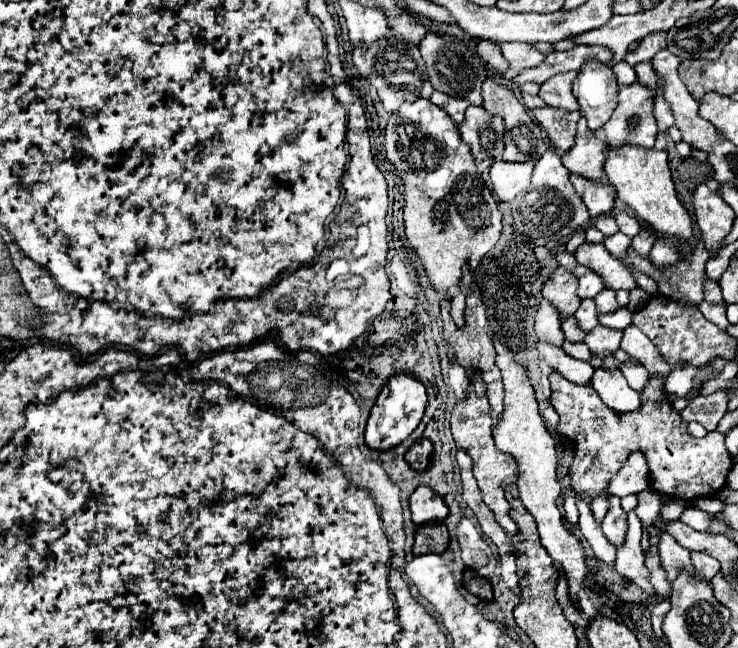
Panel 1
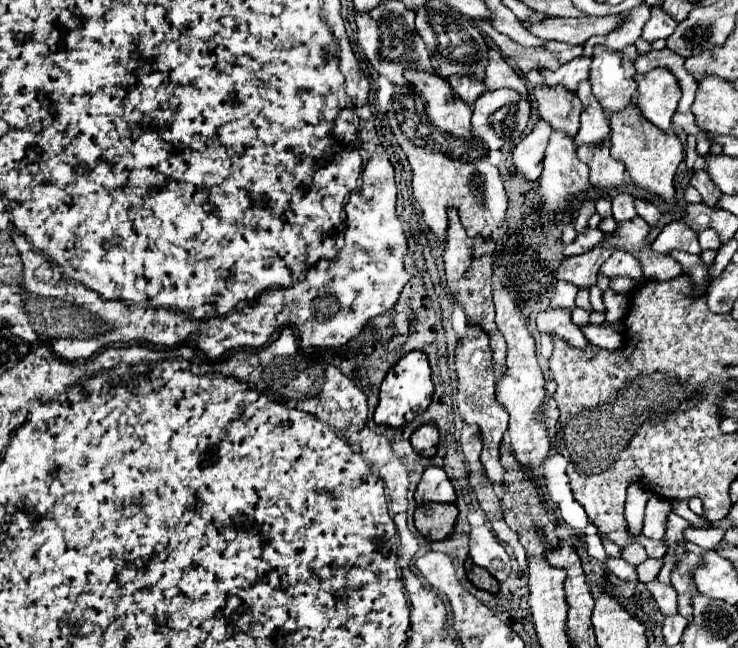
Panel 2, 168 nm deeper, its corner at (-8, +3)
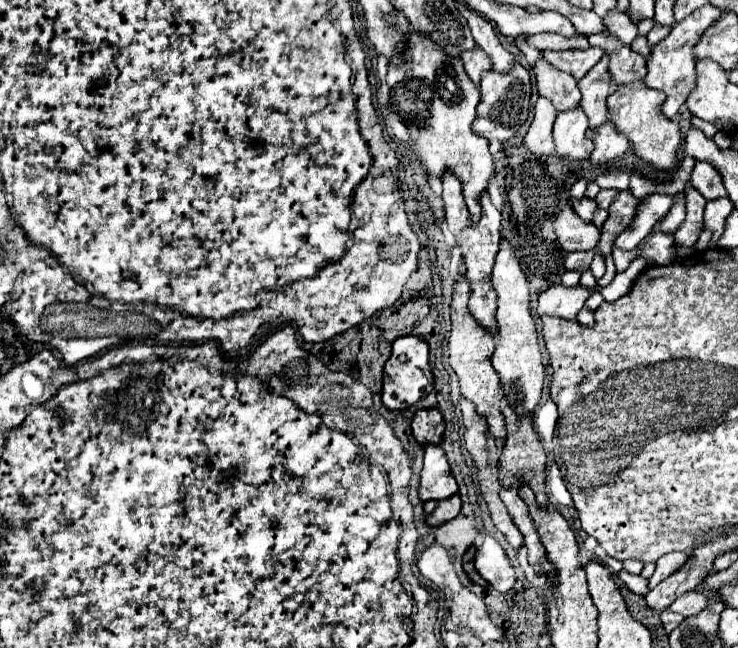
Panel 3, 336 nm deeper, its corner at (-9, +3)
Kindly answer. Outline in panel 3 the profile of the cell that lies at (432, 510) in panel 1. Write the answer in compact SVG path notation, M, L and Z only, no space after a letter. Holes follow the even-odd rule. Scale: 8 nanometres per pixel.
M425 446L425 464L421 470L419 498L427 500L447 500L457 494L457 482L447 464L445 452L441 446Z

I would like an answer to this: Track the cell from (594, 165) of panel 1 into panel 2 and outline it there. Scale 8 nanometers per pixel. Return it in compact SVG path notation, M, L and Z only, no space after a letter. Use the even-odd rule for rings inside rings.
M584 80L578 84L576 96L582 100L582 116L580 116L580 130L574 136L576 146L582 144L600 144L608 140L610 136L610 126L608 126L608 116L600 108L600 102L592 94L592 84L590 80Z

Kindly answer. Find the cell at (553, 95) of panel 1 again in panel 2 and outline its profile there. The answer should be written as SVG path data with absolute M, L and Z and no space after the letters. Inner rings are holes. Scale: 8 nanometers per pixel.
M578 56L566 64L562 64L558 70L542 70L542 76L546 80L548 86L556 86L562 84L566 86L570 92L576 92L580 80L588 78L588 68L590 68L592 56Z

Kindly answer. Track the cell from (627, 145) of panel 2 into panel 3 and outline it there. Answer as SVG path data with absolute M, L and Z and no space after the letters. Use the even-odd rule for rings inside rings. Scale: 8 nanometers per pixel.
M637 82L615 88L607 98L607 106L611 122L615 124L617 132L631 142L635 156L657 170L673 172L679 164L677 150L681 148L681 132L673 120L665 120L665 116L661 116L661 100L665 100L661 92L653 92L651 88L645 88L643 82Z

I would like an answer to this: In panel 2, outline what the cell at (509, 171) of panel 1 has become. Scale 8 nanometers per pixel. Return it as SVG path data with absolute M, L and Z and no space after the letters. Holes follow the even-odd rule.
M538 118L534 130L516 144L512 156L514 156L514 166L518 174L526 176L528 180L536 180L540 176L550 134L552 134L550 124Z

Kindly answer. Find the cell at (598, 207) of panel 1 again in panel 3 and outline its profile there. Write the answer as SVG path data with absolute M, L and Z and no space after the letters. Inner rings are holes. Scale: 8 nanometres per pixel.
M605 122L597 130L595 128L587 130L587 138L593 140L595 144L595 150L591 154L593 164L609 164L621 158L629 148L629 142L625 140L625 136L617 136L617 130L613 128L611 122Z

